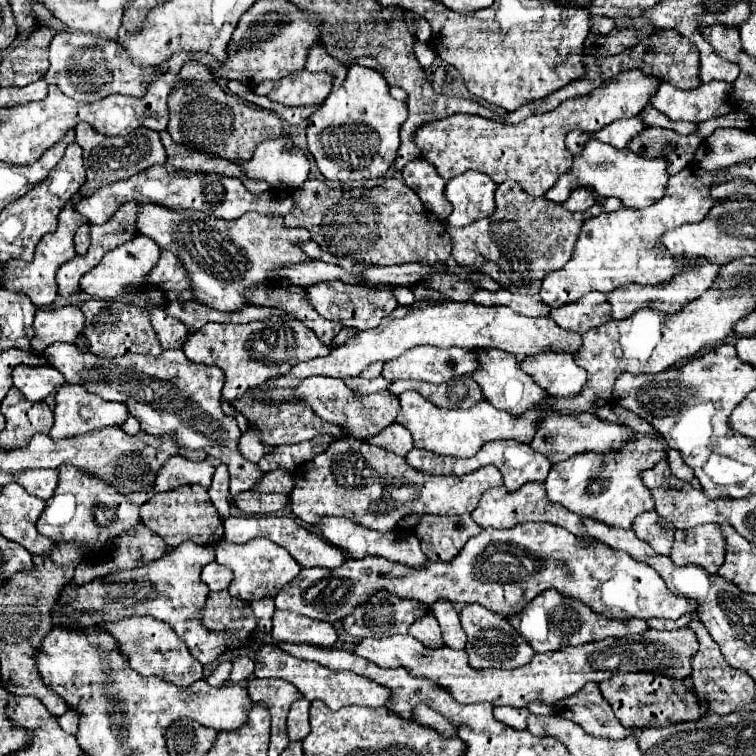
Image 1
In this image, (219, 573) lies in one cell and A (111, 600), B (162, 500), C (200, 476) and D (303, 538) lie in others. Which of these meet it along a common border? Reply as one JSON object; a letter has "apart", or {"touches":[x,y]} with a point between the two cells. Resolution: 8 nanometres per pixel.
{"A":{"touches":[201,577]},"B":"apart","C":"apart","D":"apart"}

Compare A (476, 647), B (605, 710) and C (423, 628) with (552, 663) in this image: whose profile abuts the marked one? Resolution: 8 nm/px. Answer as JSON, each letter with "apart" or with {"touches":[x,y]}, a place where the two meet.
{"A":{"touches":[494,668]},"B":{"touches":[576,692]},"C":{"touches":[423,643]}}

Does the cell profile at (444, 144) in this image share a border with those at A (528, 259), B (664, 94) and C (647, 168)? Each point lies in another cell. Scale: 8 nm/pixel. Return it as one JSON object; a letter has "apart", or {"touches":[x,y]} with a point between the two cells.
{"A":{"touches":[522,187]},"B":{"touches":[654,92]},"C":{"touches":[559,175]}}

